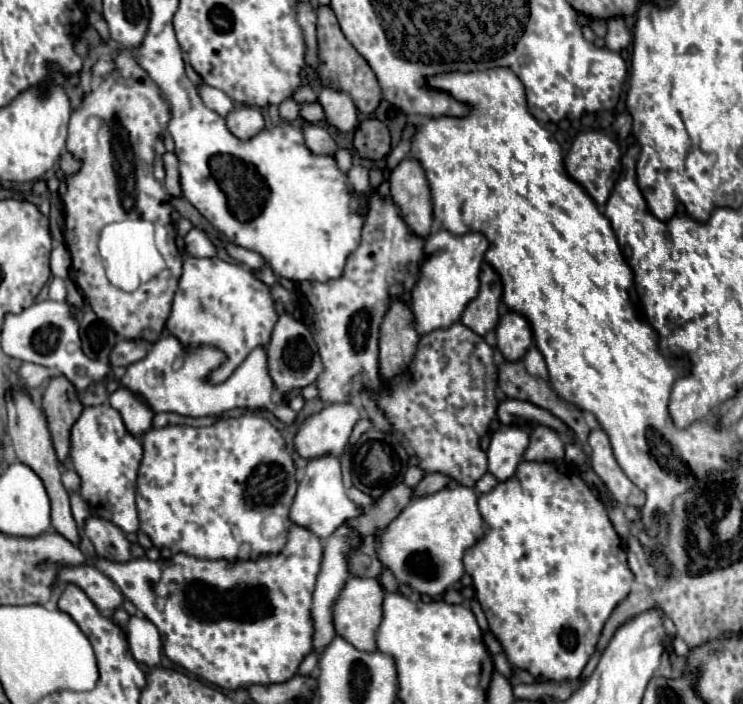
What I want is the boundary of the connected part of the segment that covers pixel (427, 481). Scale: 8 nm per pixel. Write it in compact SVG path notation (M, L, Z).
M426 474L426 476L414 486L414 498L434 494L434 492L446 488L448 484L450 484L450 478L444 476L444 474Z

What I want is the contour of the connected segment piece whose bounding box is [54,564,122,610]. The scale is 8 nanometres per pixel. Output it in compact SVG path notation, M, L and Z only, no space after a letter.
M82 564L82 568L62 568L62 572L58 572L58 584L54 586L60 586L62 582L76 584L84 590L98 610L116 610L122 606L120 590L92 564Z

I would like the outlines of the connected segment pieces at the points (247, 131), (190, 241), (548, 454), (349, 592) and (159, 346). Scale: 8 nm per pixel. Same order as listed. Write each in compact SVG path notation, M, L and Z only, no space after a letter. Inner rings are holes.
M242 106L226 116L226 126L234 136L238 136L238 140L248 140L264 128L264 118L256 108Z
M192 228L188 234L186 234L186 254L188 256L198 256L198 258L202 258L202 256L216 256L216 250L214 250L214 246L212 246L212 242L208 240L208 236L202 232L202 230L198 230L198 228Z
M536 424L530 432L530 444L524 452L526 460L538 462L558 462L564 458L564 442L558 432L548 426Z
M350 578L346 588L342 588L342 600L338 600L338 608L334 608L334 630L338 636L346 636L350 644L362 648L364 652L374 652L376 642L374 634L382 620L382 598L384 588L374 578Z
M164 336L150 346L150 352L130 364L120 378L120 386L140 396L154 412L176 412L180 416L216 416L232 408L268 408L276 414L278 406L272 402L274 382L268 374L268 360L264 348L254 348L236 372L222 384L210 384L208 374L224 362L224 354L212 346L200 346L192 352L184 350L174 336Z

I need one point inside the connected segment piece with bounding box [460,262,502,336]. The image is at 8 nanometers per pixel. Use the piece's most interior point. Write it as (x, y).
(481, 316)

